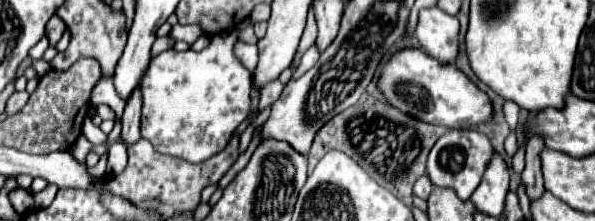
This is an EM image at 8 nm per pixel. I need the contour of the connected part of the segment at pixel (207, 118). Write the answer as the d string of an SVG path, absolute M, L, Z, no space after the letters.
M214 35L210 45L202 51L174 51L168 49L158 57L152 57L150 69L146 71L140 91L142 91L142 137L152 143L152 147L164 155L180 157L192 163L200 163L222 151L230 141L230 135L238 129L238 125L250 113L250 87L252 73L242 67L242 63L234 57L232 45L236 37Z

